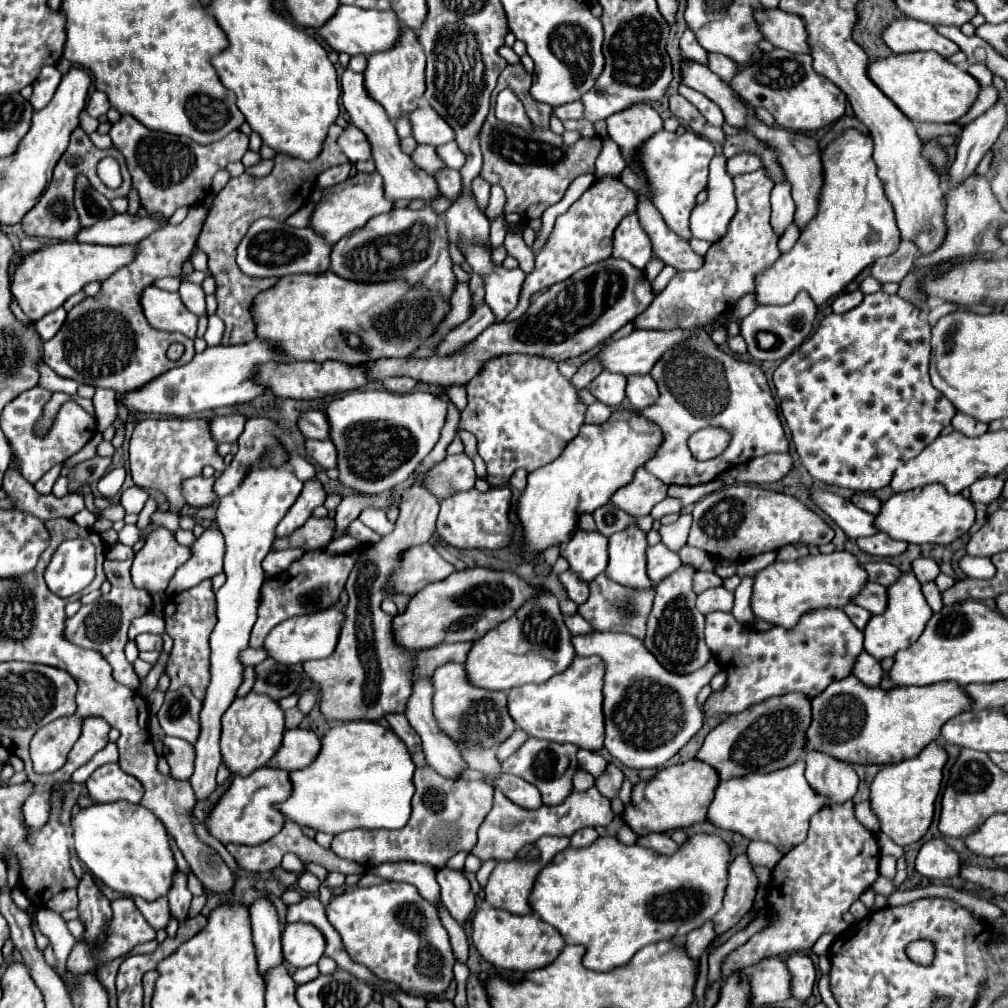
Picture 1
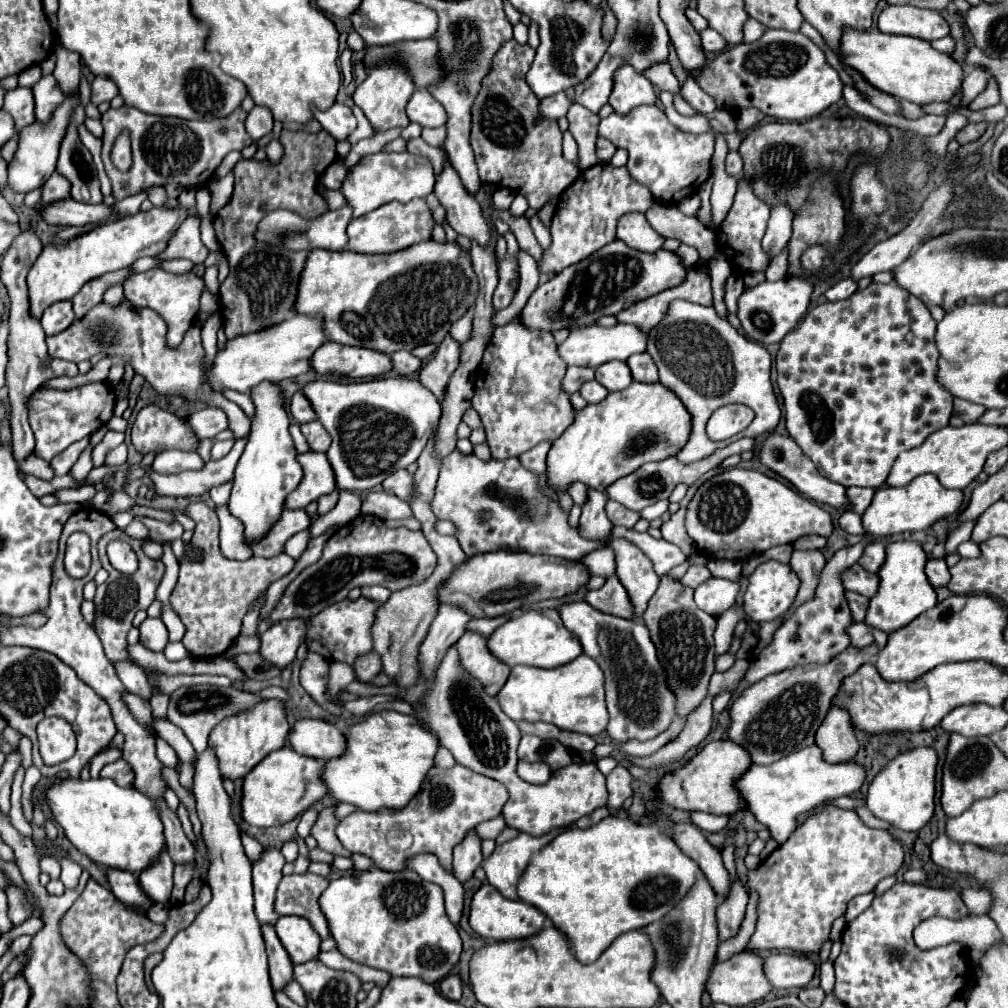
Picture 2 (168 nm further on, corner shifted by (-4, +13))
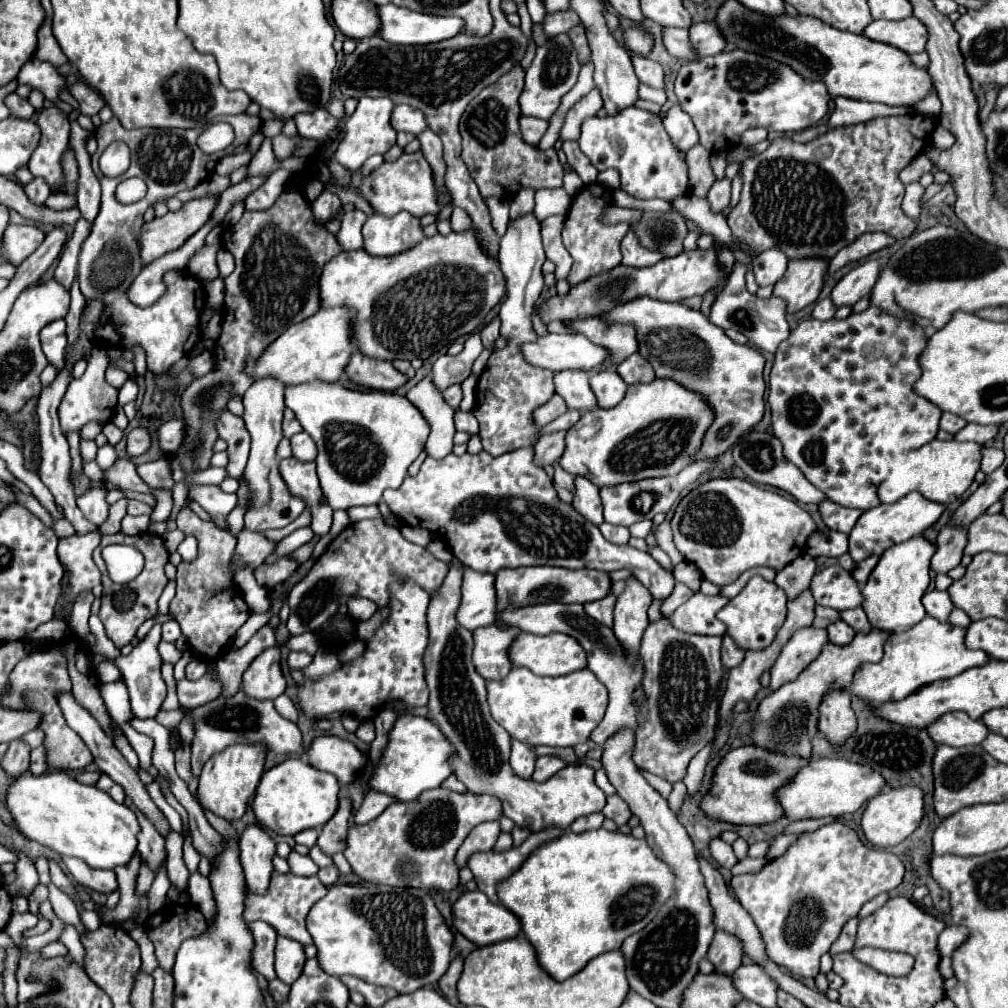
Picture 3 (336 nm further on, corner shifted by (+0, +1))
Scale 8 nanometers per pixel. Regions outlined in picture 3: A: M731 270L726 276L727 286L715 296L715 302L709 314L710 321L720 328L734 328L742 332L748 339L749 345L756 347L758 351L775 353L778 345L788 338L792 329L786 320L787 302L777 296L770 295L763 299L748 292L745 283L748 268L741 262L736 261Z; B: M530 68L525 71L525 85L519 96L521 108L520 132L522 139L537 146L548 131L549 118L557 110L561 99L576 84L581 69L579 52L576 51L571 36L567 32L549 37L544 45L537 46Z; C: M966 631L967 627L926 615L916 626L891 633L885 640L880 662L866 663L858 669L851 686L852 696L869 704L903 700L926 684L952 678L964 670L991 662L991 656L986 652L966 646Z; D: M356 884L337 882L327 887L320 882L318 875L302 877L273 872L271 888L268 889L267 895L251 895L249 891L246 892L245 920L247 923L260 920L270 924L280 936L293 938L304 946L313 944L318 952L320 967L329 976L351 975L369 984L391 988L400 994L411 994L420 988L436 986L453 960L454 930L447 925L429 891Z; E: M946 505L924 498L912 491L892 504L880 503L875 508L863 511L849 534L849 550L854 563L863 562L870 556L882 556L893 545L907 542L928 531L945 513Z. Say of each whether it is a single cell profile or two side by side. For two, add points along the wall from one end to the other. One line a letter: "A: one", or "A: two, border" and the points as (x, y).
A: one
B: two, border (521, 115), (533, 115), (548, 120)
C: one
D: two, border (327, 887), (325, 894), (309, 908), (305, 916), (305, 927), (313, 943)
E: one

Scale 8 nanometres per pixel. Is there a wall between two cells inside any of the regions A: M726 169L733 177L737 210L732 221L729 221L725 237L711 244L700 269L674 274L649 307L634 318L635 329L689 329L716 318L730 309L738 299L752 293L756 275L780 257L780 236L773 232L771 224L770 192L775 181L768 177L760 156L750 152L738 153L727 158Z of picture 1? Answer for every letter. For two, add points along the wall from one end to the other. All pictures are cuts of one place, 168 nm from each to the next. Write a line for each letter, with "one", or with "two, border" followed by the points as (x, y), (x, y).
A: two, border (762, 168), (747, 173), (740, 173), (733, 178)

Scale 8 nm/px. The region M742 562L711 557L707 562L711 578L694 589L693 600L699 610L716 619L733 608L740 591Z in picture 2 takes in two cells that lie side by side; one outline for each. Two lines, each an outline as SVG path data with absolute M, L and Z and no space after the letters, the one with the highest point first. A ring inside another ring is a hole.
M711 557L707 562L711 577L720 577L732 581L739 581L742 562L730 559L716 559Z
M711 577L694 589L693 600L699 610L716 619L729 608L733 608L740 591L739 581Z

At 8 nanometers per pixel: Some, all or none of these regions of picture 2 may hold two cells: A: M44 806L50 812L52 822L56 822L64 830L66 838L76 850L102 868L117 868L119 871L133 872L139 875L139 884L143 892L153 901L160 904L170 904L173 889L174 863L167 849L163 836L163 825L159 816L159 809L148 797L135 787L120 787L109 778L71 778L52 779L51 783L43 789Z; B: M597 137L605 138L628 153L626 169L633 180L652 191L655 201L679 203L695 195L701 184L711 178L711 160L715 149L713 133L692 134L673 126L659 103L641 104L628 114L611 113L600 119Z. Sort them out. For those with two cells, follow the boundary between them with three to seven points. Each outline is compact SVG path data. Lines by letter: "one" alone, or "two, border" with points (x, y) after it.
A: two, border (164, 849), (152, 863), (139, 874)
B: one

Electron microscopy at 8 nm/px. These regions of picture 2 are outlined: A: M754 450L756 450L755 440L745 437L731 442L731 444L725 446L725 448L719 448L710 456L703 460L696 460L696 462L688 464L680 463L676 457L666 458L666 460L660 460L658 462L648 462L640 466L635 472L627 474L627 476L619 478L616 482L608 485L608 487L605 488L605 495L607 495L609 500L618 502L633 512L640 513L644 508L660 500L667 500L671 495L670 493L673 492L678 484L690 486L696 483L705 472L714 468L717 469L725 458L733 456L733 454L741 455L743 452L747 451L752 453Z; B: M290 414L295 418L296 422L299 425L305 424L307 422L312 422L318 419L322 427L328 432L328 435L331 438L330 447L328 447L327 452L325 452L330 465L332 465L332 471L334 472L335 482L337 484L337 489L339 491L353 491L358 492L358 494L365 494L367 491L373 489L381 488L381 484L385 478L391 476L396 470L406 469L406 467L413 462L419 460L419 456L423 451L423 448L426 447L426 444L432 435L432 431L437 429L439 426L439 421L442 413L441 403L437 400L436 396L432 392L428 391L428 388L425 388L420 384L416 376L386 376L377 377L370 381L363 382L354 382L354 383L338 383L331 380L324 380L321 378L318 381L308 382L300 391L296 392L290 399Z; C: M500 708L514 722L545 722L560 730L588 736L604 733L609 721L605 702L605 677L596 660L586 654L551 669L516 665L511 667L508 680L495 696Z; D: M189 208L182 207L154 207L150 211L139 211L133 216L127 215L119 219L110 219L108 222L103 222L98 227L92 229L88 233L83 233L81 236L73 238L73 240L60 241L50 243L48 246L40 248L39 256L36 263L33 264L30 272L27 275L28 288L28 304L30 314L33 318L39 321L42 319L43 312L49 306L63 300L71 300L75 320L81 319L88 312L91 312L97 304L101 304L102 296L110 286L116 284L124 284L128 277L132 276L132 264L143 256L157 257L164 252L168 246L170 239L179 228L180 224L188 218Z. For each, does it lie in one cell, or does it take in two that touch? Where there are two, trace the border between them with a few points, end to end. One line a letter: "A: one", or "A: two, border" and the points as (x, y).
A: one
B: two, border (301, 390), (310, 404), (317, 418)
C: one
D: two, border (129, 267), (108, 271), (90, 279), (71, 299)

